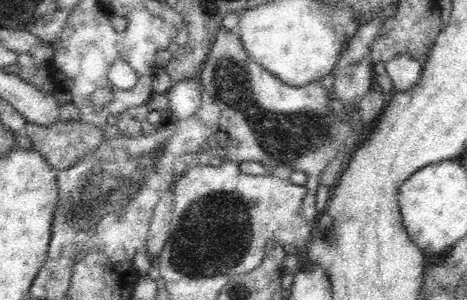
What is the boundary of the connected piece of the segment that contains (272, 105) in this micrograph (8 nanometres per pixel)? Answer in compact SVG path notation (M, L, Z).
M224 27L216 33L215 41L201 66L198 79L204 90L220 107L219 129L227 135L228 141L225 148L220 151L224 158L238 164L243 161L260 161L269 169L286 166L295 171L303 171L307 174L305 186L309 191L301 201L300 213L306 221L313 221L319 215L315 207L315 194L320 186L319 175L323 173L323 168L345 149L345 145L349 145L351 151L354 151L365 136L357 104L345 105L342 110L345 114L337 114L335 110L331 110L329 105L331 99L321 81L311 81L303 87L281 83L277 77L267 73L249 57L236 29L229 30Z

